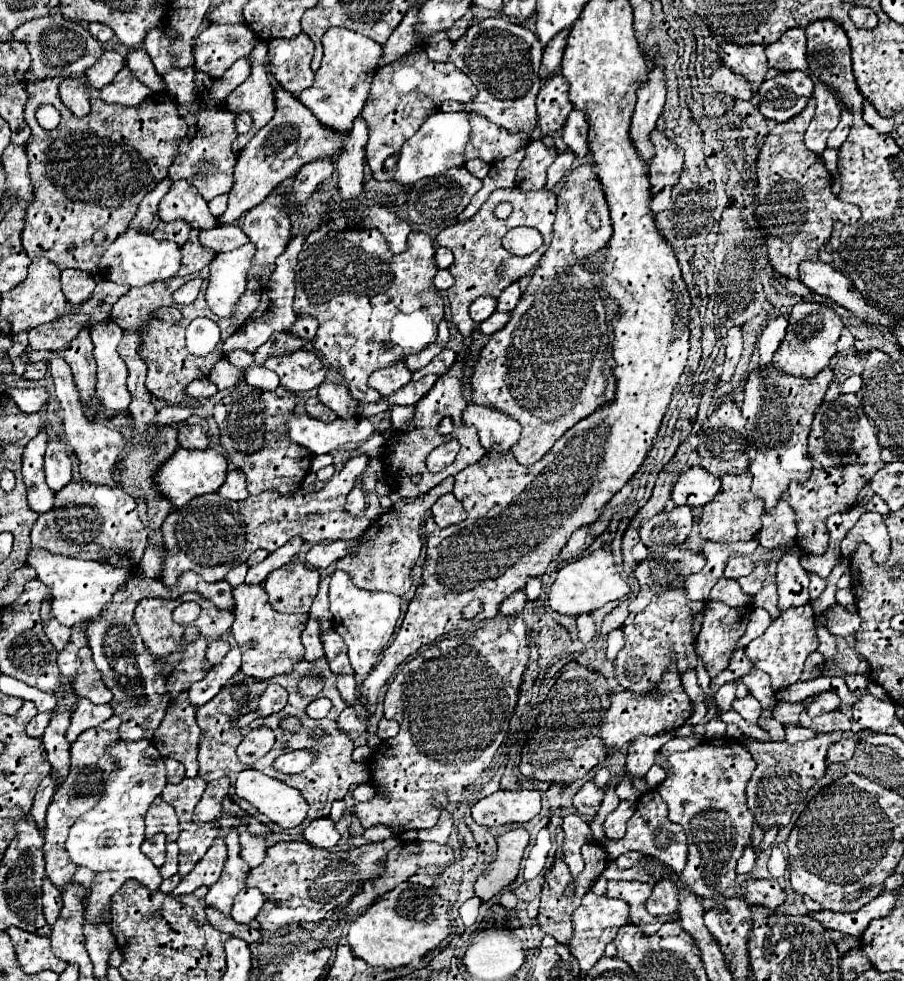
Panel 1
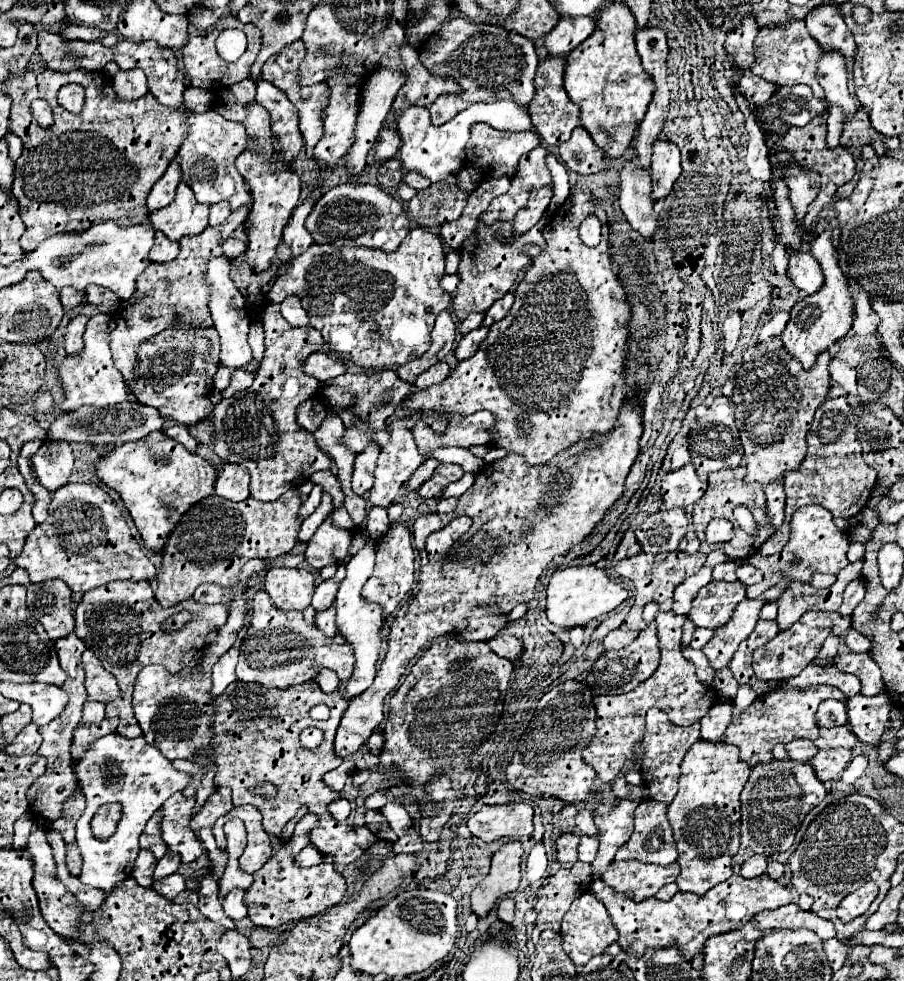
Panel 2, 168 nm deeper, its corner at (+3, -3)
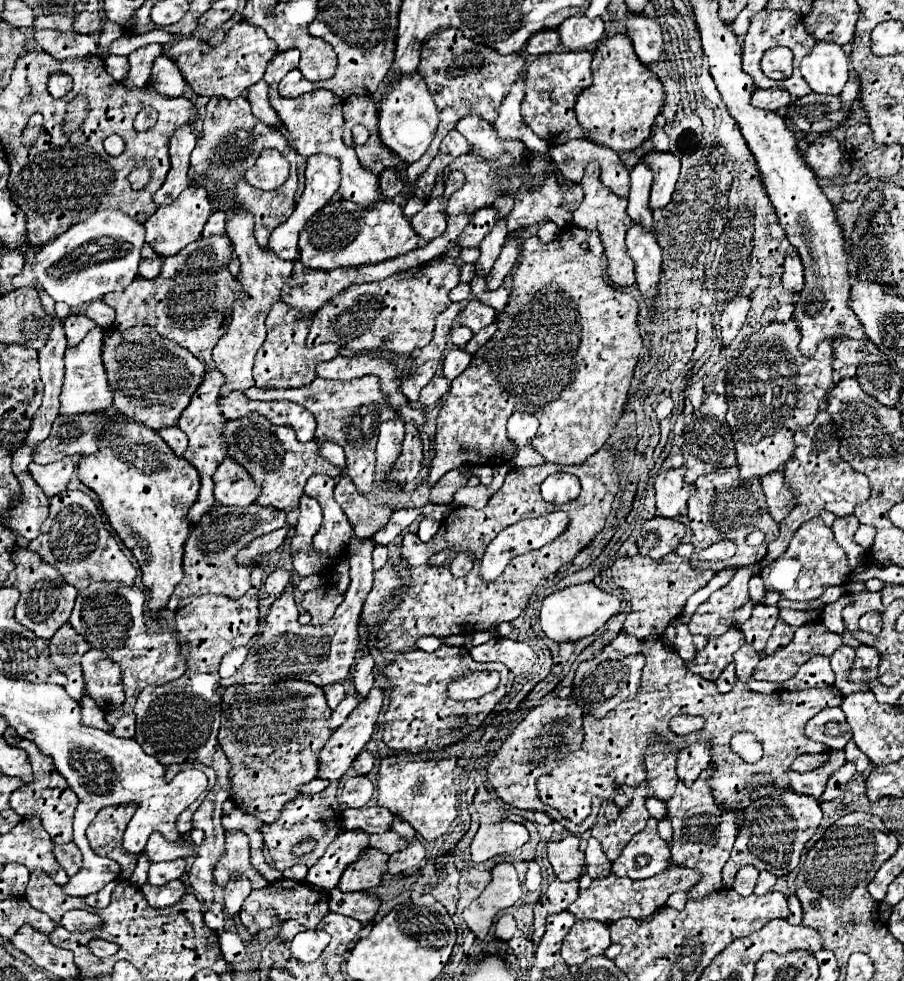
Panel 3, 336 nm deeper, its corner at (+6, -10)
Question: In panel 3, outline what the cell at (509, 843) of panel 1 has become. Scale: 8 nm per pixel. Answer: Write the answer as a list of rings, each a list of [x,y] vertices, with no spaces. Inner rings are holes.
[[[500,863],[492,869],[492,881],[484,893],[464,911],[468,929],[484,939],[498,911],[512,907],[520,899],[520,881],[512,863]]]

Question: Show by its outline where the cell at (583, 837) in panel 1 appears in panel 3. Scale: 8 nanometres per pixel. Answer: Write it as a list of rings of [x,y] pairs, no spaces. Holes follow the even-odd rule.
[[[570,835],[562,841],[550,843],[546,849],[548,861],[560,881],[574,881],[574,879],[580,879],[580,875],[582,875],[584,853],[580,853],[578,843],[580,843],[580,839]]]

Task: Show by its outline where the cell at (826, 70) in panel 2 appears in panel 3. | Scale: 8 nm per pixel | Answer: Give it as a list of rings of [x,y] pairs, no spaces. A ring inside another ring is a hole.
[[[816,41],[800,61],[800,73],[814,93],[840,95],[848,81],[848,57],[840,45]]]

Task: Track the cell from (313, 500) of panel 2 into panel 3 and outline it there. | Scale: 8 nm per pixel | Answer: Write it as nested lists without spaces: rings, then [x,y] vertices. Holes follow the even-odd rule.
[[[282,527],[282,529],[274,531],[274,533],[262,535],[260,539],[254,539],[246,549],[242,549],[236,555],[236,561],[238,563],[250,563],[250,561],[258,559],[260,555],[268,555],[268,553],[276,551],[284,543],[284,539],[288,537],[288,533],[290,533],[290,527]]]

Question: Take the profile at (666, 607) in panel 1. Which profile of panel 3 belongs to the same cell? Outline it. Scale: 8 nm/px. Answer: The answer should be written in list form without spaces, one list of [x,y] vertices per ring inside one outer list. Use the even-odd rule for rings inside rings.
[[[602,651],[596,657],[582,661],[578,665],[574,681],[572,681],[572,699],[582,707],[584,715],[604,717],[608,711],[612,711],[622,701],[636,697],[642,667],[644,667],[644,655],[642,653],[626,655],[620,651]]]

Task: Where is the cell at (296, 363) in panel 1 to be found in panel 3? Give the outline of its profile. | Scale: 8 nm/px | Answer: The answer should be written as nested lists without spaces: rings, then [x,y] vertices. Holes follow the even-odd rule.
[[[368,353],[354,355],[354,357],[338,357],[338,359],[320,363],[316,367],[316,373],[318,373],[318,377],[340,379],[340,381],[350,381],[350,379],[362,377],[362,375],[378,375],[382,393],[388,399],[388,405],[398,415],[408,405],[408,399],[400,391],[400,385],[396,379],[396,363],[388,361],[384,357],[372,357]]]

